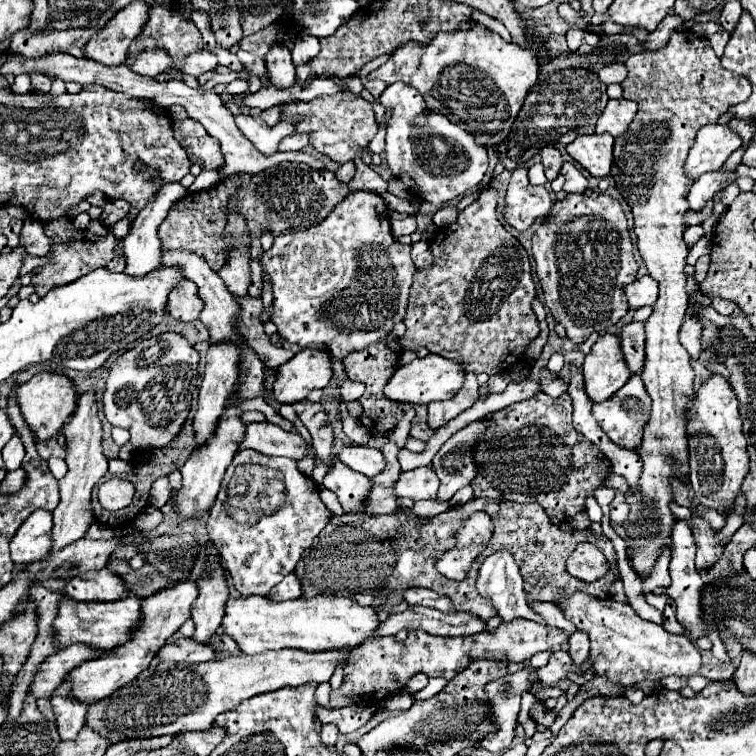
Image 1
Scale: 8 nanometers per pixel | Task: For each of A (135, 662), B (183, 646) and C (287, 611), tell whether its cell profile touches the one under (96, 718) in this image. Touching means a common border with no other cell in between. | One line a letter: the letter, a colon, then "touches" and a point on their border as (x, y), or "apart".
A: touches (120, 688)
B: touches (187, 662)
C: touches (296, 648)

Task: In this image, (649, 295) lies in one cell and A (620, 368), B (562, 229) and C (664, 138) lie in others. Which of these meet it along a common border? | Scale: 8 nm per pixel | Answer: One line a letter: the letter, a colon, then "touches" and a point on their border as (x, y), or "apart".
A: apart
B: touches (625, 293)
C: touches (657, 287)

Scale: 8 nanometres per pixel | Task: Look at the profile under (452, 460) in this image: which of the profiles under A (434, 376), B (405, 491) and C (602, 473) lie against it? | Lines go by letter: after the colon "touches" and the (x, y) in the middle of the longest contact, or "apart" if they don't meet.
A: apart
B: touches (438, 479)
C: touches (476, 446)

